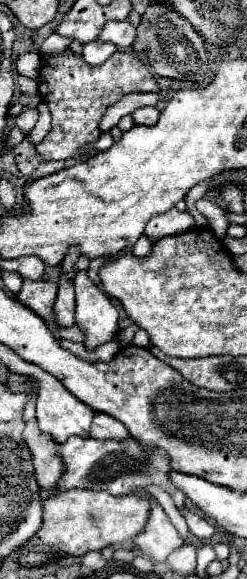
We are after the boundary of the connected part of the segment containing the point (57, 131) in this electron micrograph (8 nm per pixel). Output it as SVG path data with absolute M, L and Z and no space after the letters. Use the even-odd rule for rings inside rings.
M65 49L59 55L43 55L37 83L39 83L39 93L41 93L43 101L49 105L49 111L51 111L51 117L53 117L51 131L45 135L45 139L41 143L35 145L37 153L41 153L43 159L47 159L47 157L51 157L51 159L71 159L77 147L81 147L85 143L95 143L99 139L99 135L101 135L99 121L101 121L105 109L109 105L113 105L115 101L119 101L123 95L127 95L127 93L143 93L143 91L149 91L149 93L159 91L159 85L157 85L155 77L149 73L149 69L145 67L145 63L141 59L137 59L135 55L125 53L125 51L113 53L99 67L89 65L83 59L83 55L77 55L71 49Z

